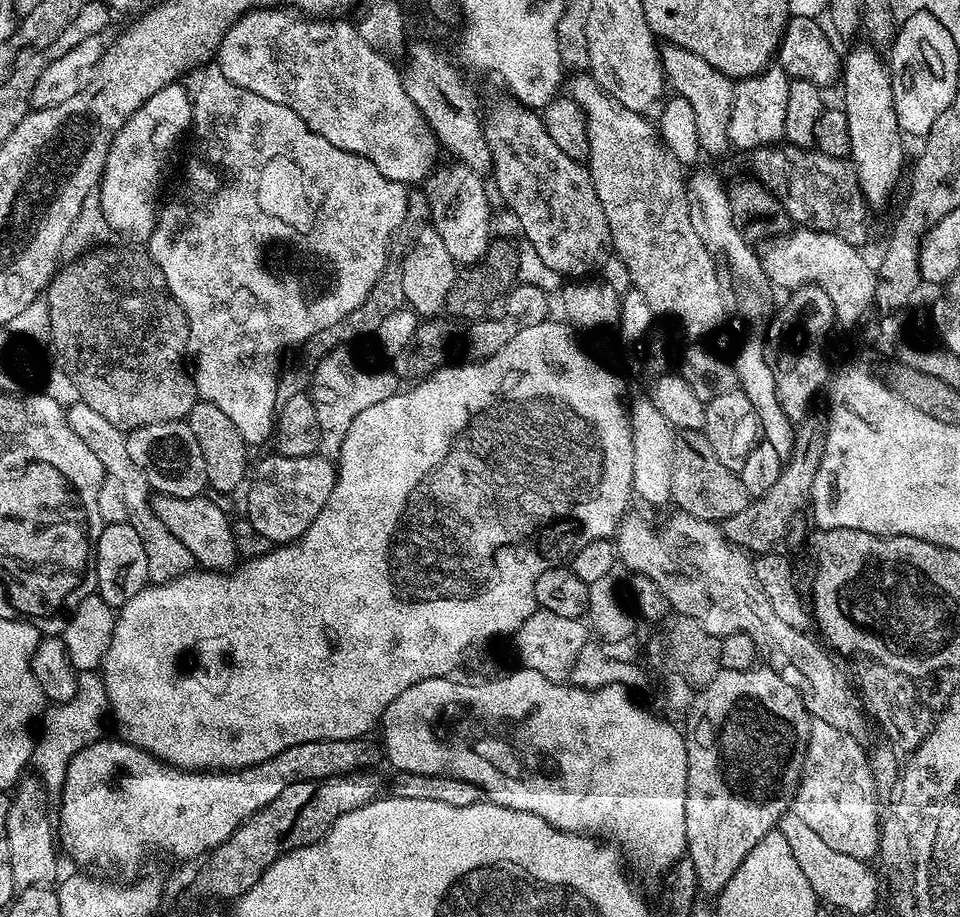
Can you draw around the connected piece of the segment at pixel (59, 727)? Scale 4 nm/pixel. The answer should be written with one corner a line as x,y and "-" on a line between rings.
81,671
76,681
78,688
74,696
70,698
70,702
49,707
43,713
42,723
39,725
32,749
31,767
33,769
36,767
35,775
52,794
59,793
64,787
66,770
74,754
78,754
78,750
90,746
95,740
105,735
104,716
106,720
110,712
103,675
95,671

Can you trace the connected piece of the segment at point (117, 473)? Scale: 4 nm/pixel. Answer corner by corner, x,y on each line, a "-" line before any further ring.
79,403
72,405
66,410
70,430
94,450
94,455
98,457
98,462
102,462
104,471
110,478
115,478
124,487
126,510
128,511
127,523
138,530
138,538
142,538
142,546
146,546
146,566
148,567
148,578
153,585
165,584
171,580
177,580
179,576
186,576
193,569
195,560
190,550
178,542
178,537
174,535
168,527
162,526
162,518
152,508
153,493
148,486
148,480
134,466
134,461
130,458
130,450
126,450
126,436
120,429
110,426
102,414
97,414
95,410
90,410
90,406

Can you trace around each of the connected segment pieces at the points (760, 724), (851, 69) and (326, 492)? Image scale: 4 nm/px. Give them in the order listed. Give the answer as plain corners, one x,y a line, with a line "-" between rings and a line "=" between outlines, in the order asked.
757,666
750,670
721,668
718,675
705,688
699,689
695,693
693,708
686,721
686,754
688,755
688,773
686,774
686,842
688,850
686,856
692,861
696,875
696,886
703,895
705,892
706,895
712,896
711,898
719,897
720,891
724,889
726,882
730,882
730,878
736,873
738,866
742,866
746,856
767,835
777,831
780,819
793,807
806,762
806,750
810,742
812,721
813,718
806,710
804,698
800,695
799,690
771,666
=
862,42
852,48
842,60
842,107
850,126
850,163
856,169
856,177
869,209
884,208
904,166
904,140
898,116
894,114
892,73
889,65
880,61
881,54
872,44
=
271,454
260,465
255,465
254,475
248,488
248,512
246,519
253,524
254,530
271,540
273,545
290,544
322,514
322,506
330,498
336,485
337,465
319,454
306,458
286,458

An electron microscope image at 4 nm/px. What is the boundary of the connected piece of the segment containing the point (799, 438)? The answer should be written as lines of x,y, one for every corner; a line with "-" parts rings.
809,418
799,425
796,434
796,445
792,447
790,459
785,463
782,474
774,486
764,496
757,496
746,506
746,510
734,514
723,521
724,536
731,542
752,554
774,552
781,547
780,543
788,540
788,530
793,527
796,515
809,507
812,499
814,478
824,453
824,434
826,428
815,418

